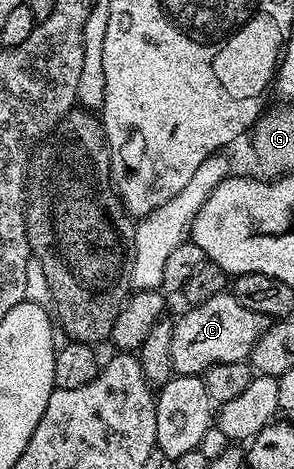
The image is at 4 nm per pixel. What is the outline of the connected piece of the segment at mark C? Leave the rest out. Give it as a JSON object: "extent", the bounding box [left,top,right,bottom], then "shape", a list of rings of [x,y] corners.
{"extent":[170,293,270,376],"shape":[[[231,293],[215,295],[210,301],[189,306],[187,310],[180,320],[175,320],[174,339],[170,341],[170,361],[173,372],[178,375],[203,376],[204,370],[216,363],[245,362],[258,337],[270,325],[265,315],[246,309]]]}

